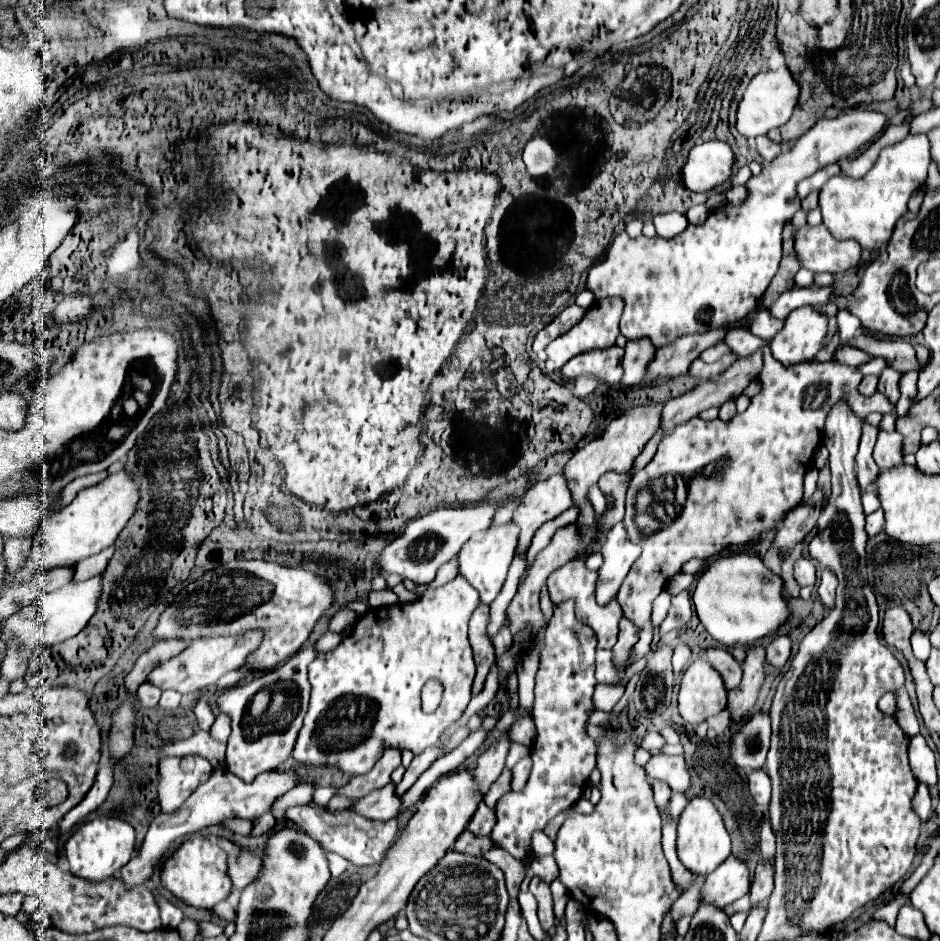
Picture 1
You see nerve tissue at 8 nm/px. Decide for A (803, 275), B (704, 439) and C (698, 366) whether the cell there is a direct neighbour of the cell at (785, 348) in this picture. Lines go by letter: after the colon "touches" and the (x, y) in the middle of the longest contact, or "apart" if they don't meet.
A: apart
B: touches (783, 363)
C: apart

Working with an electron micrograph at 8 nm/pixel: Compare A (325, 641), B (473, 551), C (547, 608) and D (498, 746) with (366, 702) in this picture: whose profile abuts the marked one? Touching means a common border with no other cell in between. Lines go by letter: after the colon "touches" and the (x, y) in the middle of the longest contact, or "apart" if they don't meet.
A: touches (333, 647)
B: touches (471, 586)
C: apart
D: apart

